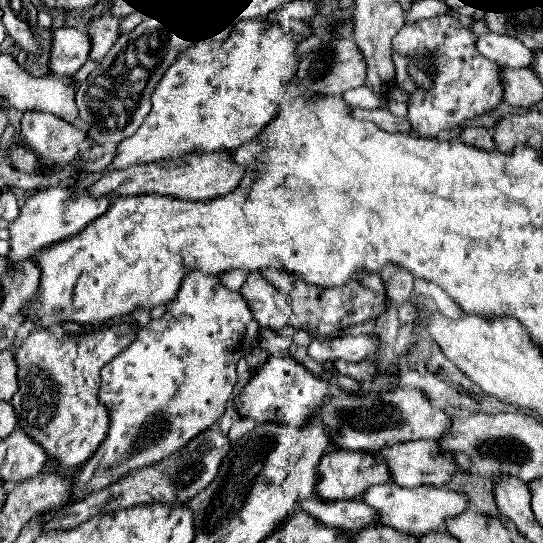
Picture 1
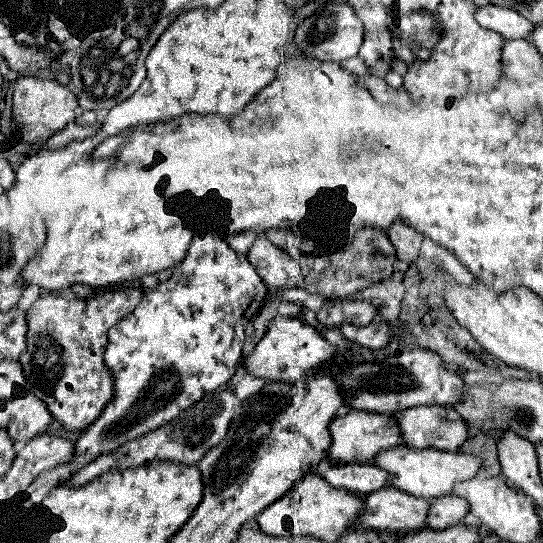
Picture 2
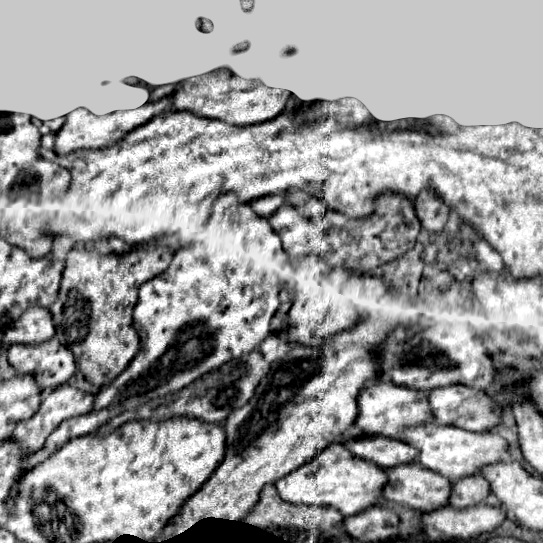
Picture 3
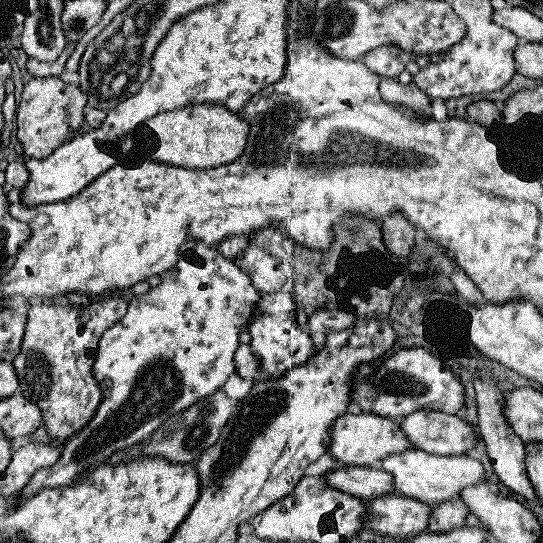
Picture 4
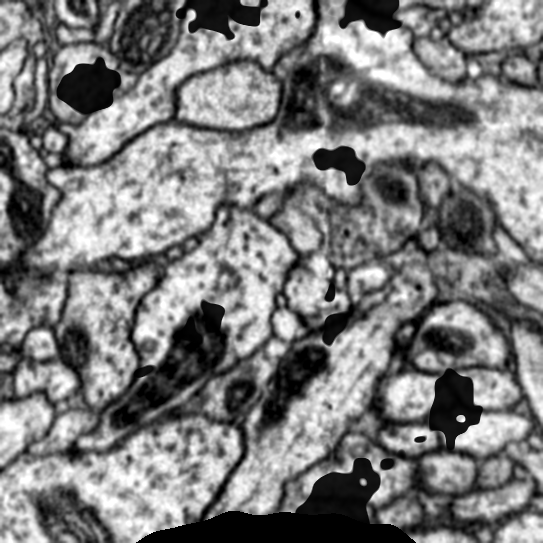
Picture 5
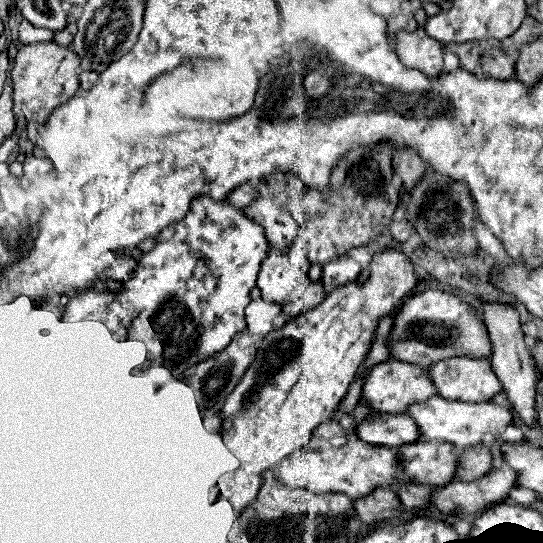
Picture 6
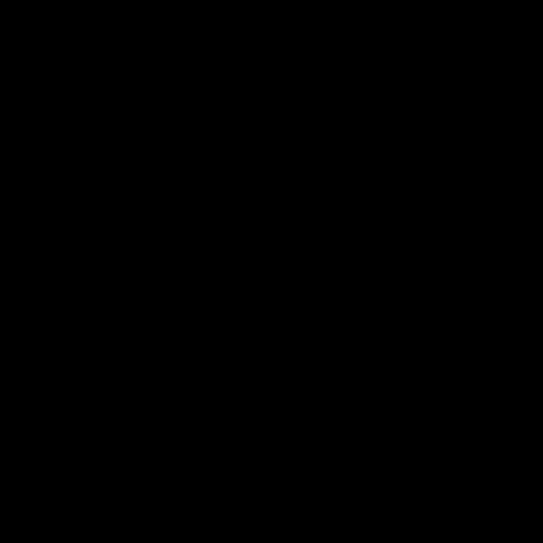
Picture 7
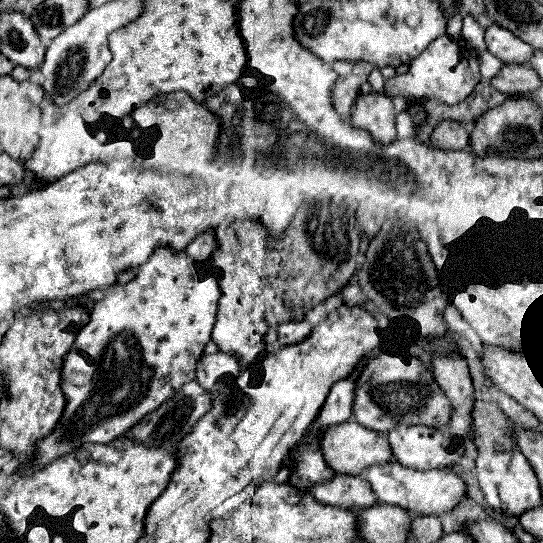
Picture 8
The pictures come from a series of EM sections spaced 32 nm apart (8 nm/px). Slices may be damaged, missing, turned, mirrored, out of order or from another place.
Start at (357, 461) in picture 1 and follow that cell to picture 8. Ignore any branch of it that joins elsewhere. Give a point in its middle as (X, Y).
(350, 449)

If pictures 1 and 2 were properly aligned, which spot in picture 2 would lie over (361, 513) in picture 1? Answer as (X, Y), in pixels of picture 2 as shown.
(368, 475)

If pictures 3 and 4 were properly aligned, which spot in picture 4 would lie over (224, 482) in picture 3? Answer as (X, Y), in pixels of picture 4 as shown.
(198, 523)

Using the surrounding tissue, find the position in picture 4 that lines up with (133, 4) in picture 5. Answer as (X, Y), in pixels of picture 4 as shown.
(102, 41)

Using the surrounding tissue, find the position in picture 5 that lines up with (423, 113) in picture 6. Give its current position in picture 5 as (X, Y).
(448, 123)

